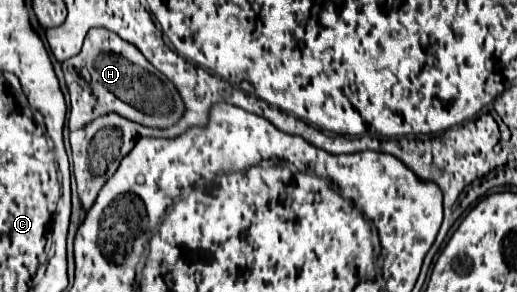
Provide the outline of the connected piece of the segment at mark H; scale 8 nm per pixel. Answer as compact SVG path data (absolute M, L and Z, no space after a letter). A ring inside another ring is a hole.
M92 28L86 36L82 52L74 58L64 60L62 70L68 92L70 92L70 118L68 118L70 132L80 130L88 122L92 122L104 114L110 114L110 112L122 114L124 118L128 118L132 122L140 122L142 126L148 126L148 128L170 128L184 116L184 102L176 94L176 86L172 86L172 82L168 82L168 78L164 78L164 74L160 74L140 54L140 50L136 46L132 46L130 42L124 42L118 34L114 34L106 28Z

